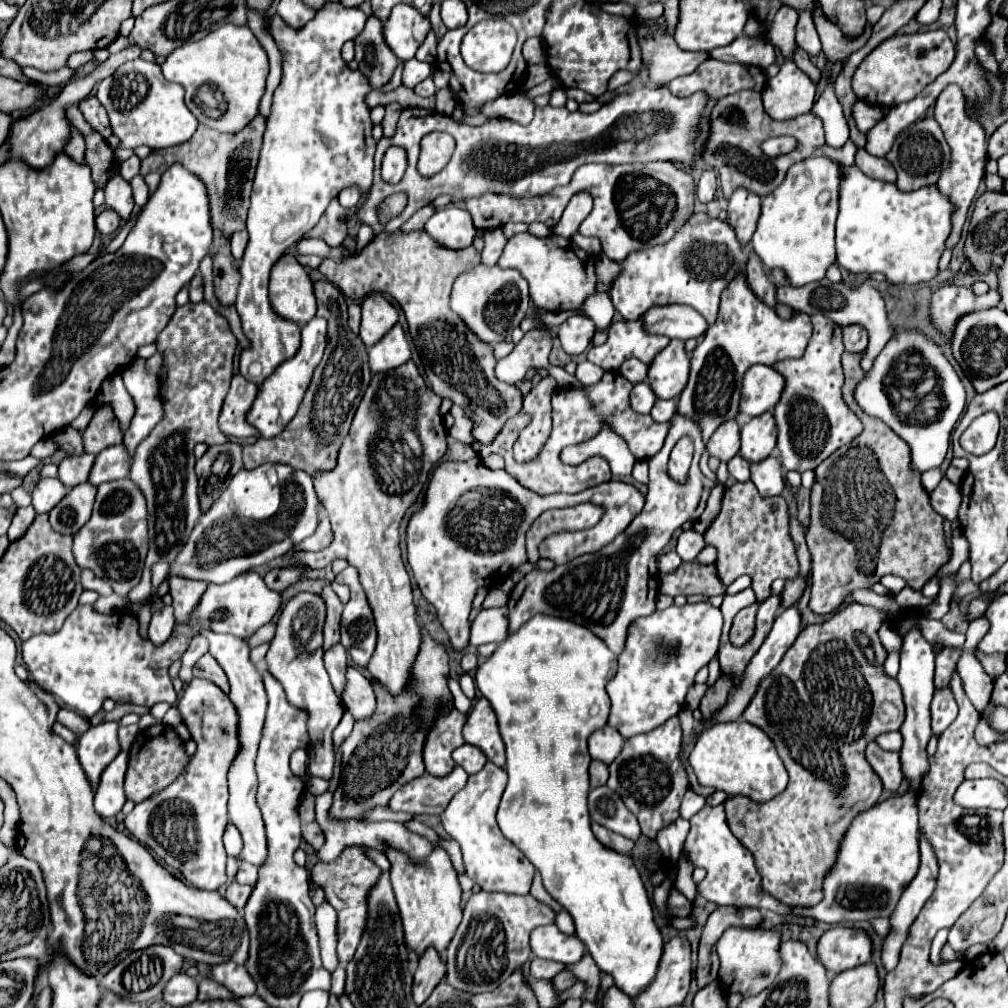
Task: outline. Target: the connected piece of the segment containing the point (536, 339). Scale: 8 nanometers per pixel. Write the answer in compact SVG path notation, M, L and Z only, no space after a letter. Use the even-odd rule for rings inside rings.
M546 324L530 330L516 344L516 348L496 364L496 378L514 384L520 382L530 368L548 368L548 356L552 350L552 328Z

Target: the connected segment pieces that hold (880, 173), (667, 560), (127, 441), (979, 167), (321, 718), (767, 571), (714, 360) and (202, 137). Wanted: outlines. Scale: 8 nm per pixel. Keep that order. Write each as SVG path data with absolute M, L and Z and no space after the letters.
M860 148L858 154L856 154L856 168L860 168L870 178L878 178L878 180L884 180L884 182L896 180L894 166L886 158L868 156L868 152L864 148Z
M664 552L664 554L658 558L658 570L660 570L660 574L670 574L670 572L674 572L680 564L682 564L682 558L680 558L676 552Z
M134 360L122 370L124 386L134 400L136 412L130 422L130 430L124 434L124 446L134 450L164 418L160 402L160 390L156 376L146 368L146 360Z
M948 84L940 92L940 96L936 100L936 110L934 110L934 118L940 124L940 128L944 132L944 138L946 138L946 142L952 148L952 164L950 164L948 170L944 170L944 174L938 180L938 188L944 192L944 196L952 198L954 206L956 206L956 212L954 212L954 218L952 218L954 228L952 228L952 234L948 236L948 242L946 242L948 248L954 248L958 238L960 238L962 224L966 222L966 216L968 216L970 204L974 200L974 194L978 190L978 184L984 178L984 164L986 164L984 128L978 122L966 118L964 104L966 104L966 100L964 100L964 94L962 94L960 86L958 84Z
M298 592L290 602L282 608L276 620L276 634L270 640L270 648L266 654L268 672L280 680L286 690L288 700L302 710L308 710L308 730L312 732L312 748L310 748L310 776L318 776L322 780L332 780L334 774L334 750L332 750L332 730L338 726L344 708L336 698L328 672L322 662L322 628L326 620L326 604L320 594Z
M736 482L726 488L722 498L722 508L710 528L704 532L704 540L708 546L718 550L716 556L716 574L720 582L728 587L734 578L742 574L752 576L752 588L756 592L756 604L748 606L736 616L736 622L730 630L730 642L734 646L744 646L754 634L756 628L756 612L758 606L770 596L770 586L776 578L792 579L800 572L796 548L790 536L790 512L788 502L782 496L762 498L752 482Z
M740 270L724 288L720 298L720 314L704 338L692 352L692 370L688 386L678 400L678 414L694 420L702 430L704 444L724 422L734 420L740 412L742 378L754 364L776 364L786 358L800 358L812 336L810 316L794 310L790 318L778 316L776 308L764 304L750 290L744 270Z
M256 116L244 130L236 134L220 134L216 130L210 130L208 126L198 126L196 134L188 142L184 142L184 146L152 150L150 156L142 160L140 176L156 172L156 168L182 164L186 170L196 174L210 192L210 222L214 232L220 232L222 236L232 236L234 232L246 228L252 172L256 170L264 126L266 120L262 116Z

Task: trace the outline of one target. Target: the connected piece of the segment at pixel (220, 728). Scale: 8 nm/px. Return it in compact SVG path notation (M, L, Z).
M194 678L186 686L176 706L196 740L198 750L184 774L148 802L136 804L124 818L124 824L140 844L164 860L170 870L178 872L186 884L198 890L216 892L226 882L226 850L222 846L222 834L228 824L226 772L232 754L236 754L236 710L216 684L200 678Z

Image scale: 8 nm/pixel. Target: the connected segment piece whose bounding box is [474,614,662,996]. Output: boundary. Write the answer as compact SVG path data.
M536 614L536 618L530 618L524 626L520 626L520 630L516 630L516 634L510 634L504 644L498 646L498 650L476 668L476 686L482 692L482 696L492 704L496 716L498 716L498 726L500 726L500 736L506 744L506 772L508 772L508 784L506 790L502 794L500 806L498 806L498 826L502 830L502 834L520 848L520 852L538 868L538 872L542 874L544 880L544 888L548 890L548 894L558 900L568 914L572 916L574 924L576 924L576 936L584 942L586 950L590 952L590 956L594 958L594 962L598 964L598 968L602 972L608 972L614 976L614 982L620 990L624 990L628 996L636 996L640 990L644 990L648 986L648 982L652 980L652 976L656 976L656 968L660 962L660 954L662 954L662 936L658 926L654 924L654 912L652 912L652 904L650 898L646 894L646 888L640 880L640 874L634 866L634 860L630 856L624 854L616 854L614 850L608 850L606 846L602 846L596 836L590 830L590 818L588 818L588 808L586 808L586 796L590 792L590 784L588 784L588 766L590 766L590 754L588 754L588 736L592 732L596 732L598 728L602 728L608 722L608 714L610 714L610 698L606 694L606 684L614 678L616 674L616 656L612 654L612 650L608 650L608 646L596 638L588 628L584 626L576 626L574 622L568 622L564 618L544 618L544 614Z

